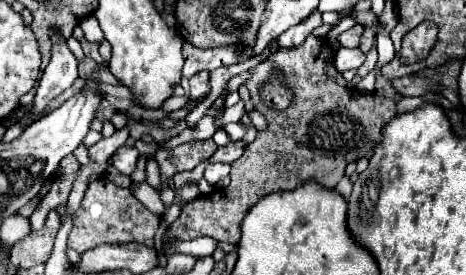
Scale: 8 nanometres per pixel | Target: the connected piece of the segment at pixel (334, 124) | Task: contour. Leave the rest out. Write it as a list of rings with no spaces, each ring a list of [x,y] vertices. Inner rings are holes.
[[[309,35],[299,49],[279,49],[275,55],[259,63],[253,69],[251,81],[246,81],[245,86],[250,92],[251,101],[255,109],[267,119],[267,129],[257,131],[257,137],[253,143],[245,145],[243,155],[231,163],[231,183],[225,189],[217,189],[209,195],[201,195],[189,205],[181,209],[181,215],[171,223],[171,235],[177,239],[197,239],[197,237],[213,237],[217,241],[225,243],[237,243],[239,233],[239,221],[245,217],[247,209],[257,203],[259,197],[279,191],[279,189],[295,189],[303,181],[315,179],[325,187],[335,187],[339,179],[345,173],[347,161],[357,161],[359,157],[369,157],[371,149],[381,141],[381,127],[397,115],[395,111],[395,99],[381,97],[377,93],[361,93],[361,91],[349,91],[347,87],[341,87],[339,83],[331,81],[325,75],[325,63],[333,59],[333,49],[323,43],[323,39]],[[273,69],[281,70],[285,75],[285,85],[295,91],[295,101],[285,111],[273,111],[267,105],[261,103],[259,87],[268,77]],[[301,141],[303,147],[295,147],[295,143]]]

